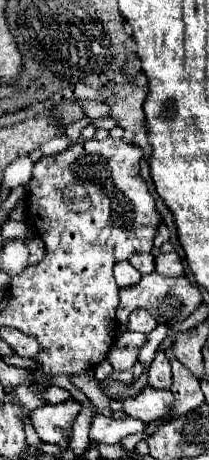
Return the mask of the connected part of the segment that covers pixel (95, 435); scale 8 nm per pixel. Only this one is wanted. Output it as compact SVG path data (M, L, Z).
M97 414L91 424L91 440L103 442L103 444L119 444L123 438L131 434L143 434L145 430L147 430L147 424L131 416L115 420L115 418Z

